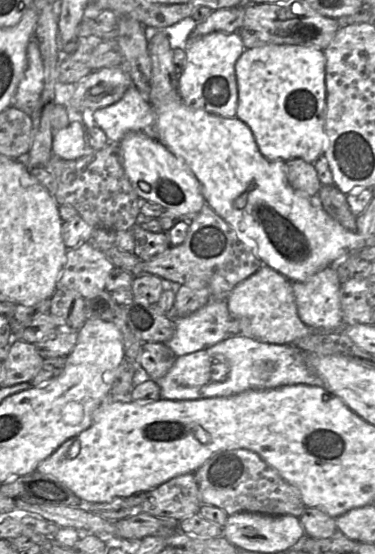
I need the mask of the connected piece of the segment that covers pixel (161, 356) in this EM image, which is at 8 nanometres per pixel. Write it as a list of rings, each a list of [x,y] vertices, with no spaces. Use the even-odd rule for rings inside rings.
[[[144,342],[141,347],[141,367],[150,380],[157,381],[165,376],[176,359],[175,353],[164,343]]]

